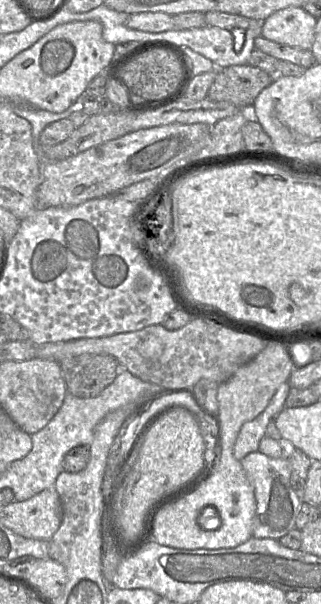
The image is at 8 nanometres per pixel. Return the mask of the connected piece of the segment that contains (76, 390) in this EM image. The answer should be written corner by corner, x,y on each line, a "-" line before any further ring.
83,354
59,362
67,393
78,398
100,394
119,372
118,362
109,355

